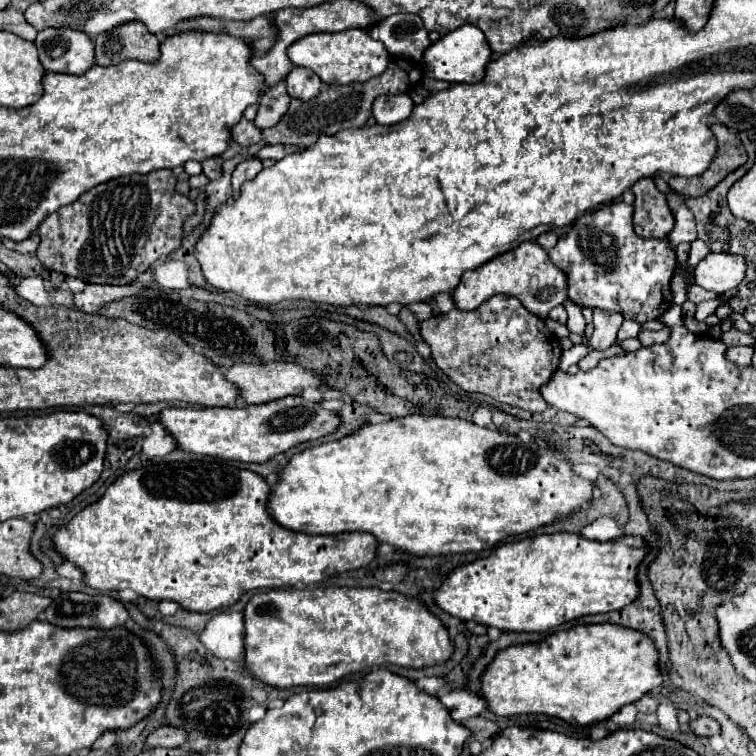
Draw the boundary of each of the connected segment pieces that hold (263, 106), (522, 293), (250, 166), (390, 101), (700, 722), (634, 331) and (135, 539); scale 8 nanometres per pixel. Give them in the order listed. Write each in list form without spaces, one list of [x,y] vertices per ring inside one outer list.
[[[278,82],[276,86],[268,88],[264,92],[264,96],[260,98],[260,108],[258,114],[254,118],[254,124],[262,130],[262,128],[270,128],[272,124],[276,124],[284,112],[288,110],[290,104],[290,96],[286,92],[286,82]]]
[[[522,242],[514,252],[496,256],[480,268],[466,272],[458,288],[454,288],[452,300],[460,310],[474,310],[494,294],[514,296],[524,304],[526,310],[540,318],[546,318],[552,306],[564,304],[566,300],[566,276],[550,262],[544,248],[540,248],[536,242]]]
[[[246,158],[246,160],[242,160],[242,162],[236,166],[236,170],[232,172],[232,188],[234,188],[234,192],[238,194],[238,192],[240,192],[240,186],[242,186],[246,180],[254,178],[262,168],[264,168],[264,166],[262,166],[262,160],[260,160],[260,158]]]
[[[394,94],[394,96],[380,96],[372,104],[372,114],[378,124],[390,126],[406,120],[414,108],[414,102],[408,94]]]
[[[700,716],[700,718],[692,720],[690,728],[692,728],[692,732],[696,736],[714,736],[714,734],[720,734],[720,724],[714,718],[708,718],[708,716]]]
[[[624,320],[620,332],[618,332],[618,340],[626,340],[626,338],[634,338],[638,336],[638,332],[642,330],[642,324],[636,320]]]
[[[184,460],[184,464],[182,462],[158,462],[158,464],[150,464],[146,468],[126,472],[120,478],[116,478],[98,502],[86,506],[64,528],[58,528],[54,532],[52,546],[64,560],[72,562],[76,568],[82,570],[84,584],[94,588],[94,590],[108,592],[108,590],[126,590],[126,588],[130,588],[138,596],[144,596],[148,600],[172,600],[176,604],[180,604],[184,610],[190,610],[190,612],[212,612],[212,610],[228,608],[234,602],[238,602],[238,598],[244,592],[250,592],[250,590],[312,586],[312,584],[318,584],[318,582],[328,580],[332,576],[338,576],[342,572],[366,566],[376,556],[376,538],[368,536],[366,532],[344,532],[340,536],[310,536],[310,534],[304,534],[304,532],[294,532],[294,530],[288,530],[288,528],[280,528],[268,516],[268,508],[266,508],[268,494],[270,494],[270,486],[266,484],[266,480],[262,476],[258,476],[250,470],[232,468],[224,462],[208,462],[208,460]]]

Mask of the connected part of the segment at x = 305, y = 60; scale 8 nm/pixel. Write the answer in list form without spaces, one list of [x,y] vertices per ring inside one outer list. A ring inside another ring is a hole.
[[[350,28],[336,34],[308,34],[296,40],[288,48],[288,58],[294,66],[304,66],[314,70],[324,84],[352,84],[352,82],[366,82],[374,76],[380,76],[390,62],[390,54],[378,40],[372,40],[366,30]]]

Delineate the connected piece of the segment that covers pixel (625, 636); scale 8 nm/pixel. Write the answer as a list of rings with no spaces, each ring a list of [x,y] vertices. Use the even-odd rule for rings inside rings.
[[[578,624],[542,642],[498,650],[480,676],[480,696],[496,716],[548,714],[592,726],[662,684],[656,660],[656,648],[642,632],[616,624]]]

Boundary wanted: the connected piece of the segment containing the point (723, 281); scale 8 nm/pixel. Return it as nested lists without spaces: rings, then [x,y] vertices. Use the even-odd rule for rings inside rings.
[[[712,252],[696,266],[696,284],[716,294],[736,288],[746,276],[746,258],[726,252]]]

